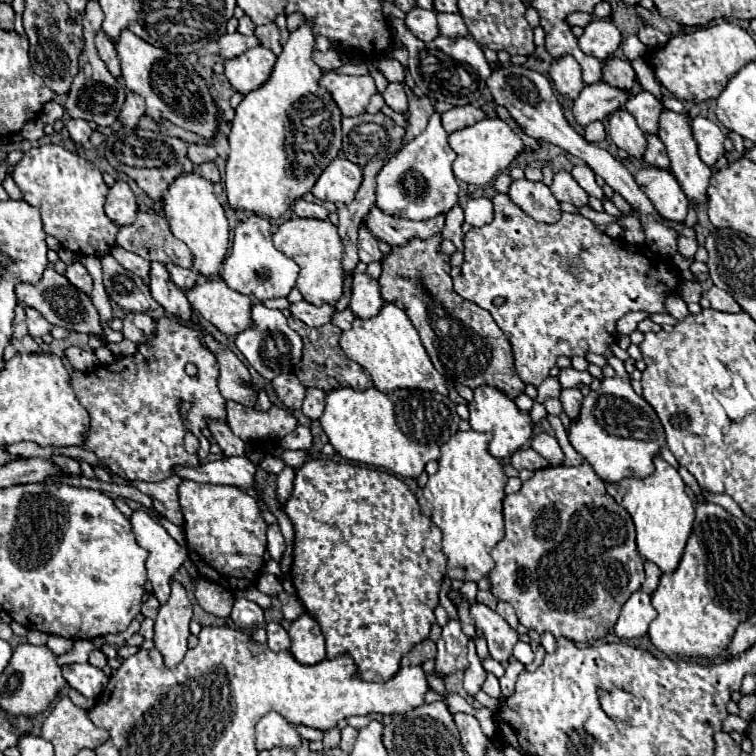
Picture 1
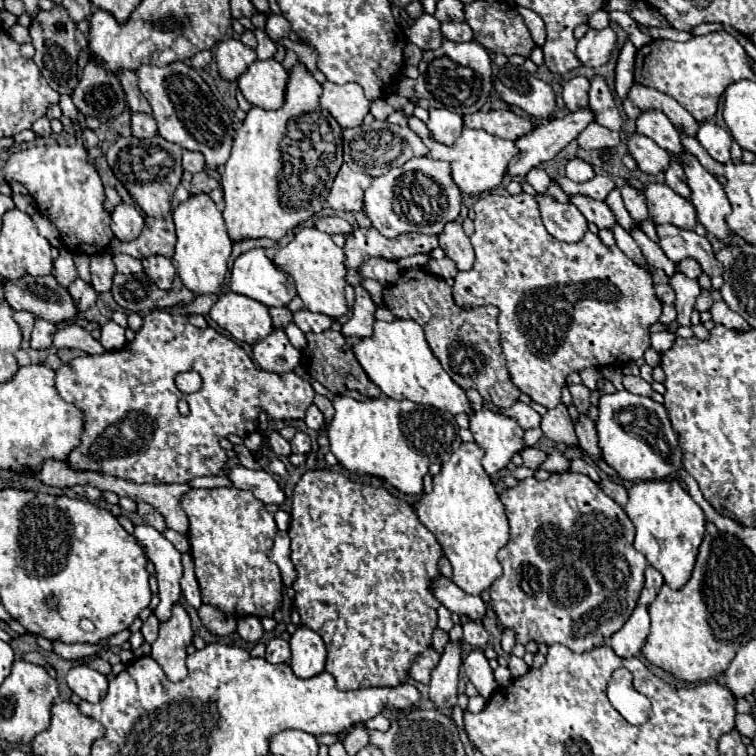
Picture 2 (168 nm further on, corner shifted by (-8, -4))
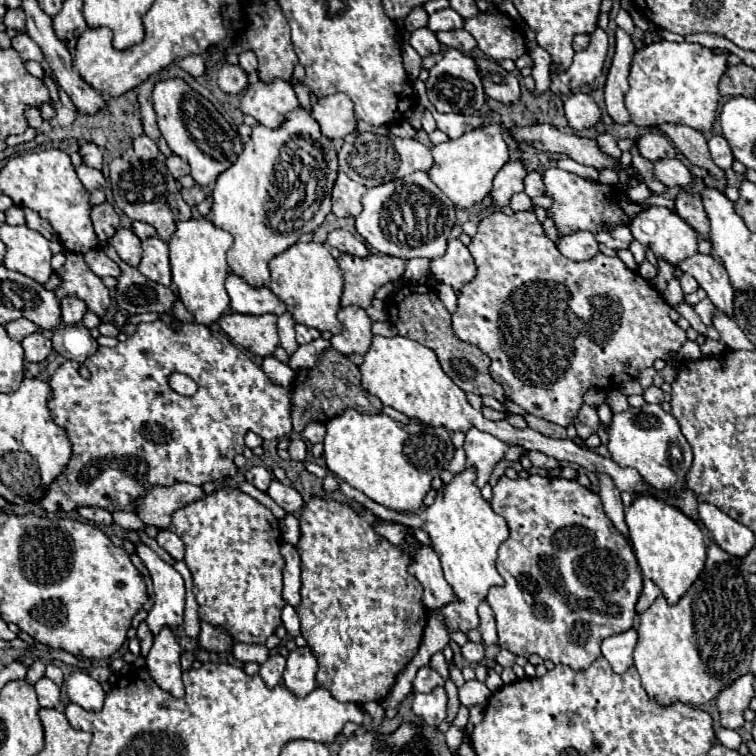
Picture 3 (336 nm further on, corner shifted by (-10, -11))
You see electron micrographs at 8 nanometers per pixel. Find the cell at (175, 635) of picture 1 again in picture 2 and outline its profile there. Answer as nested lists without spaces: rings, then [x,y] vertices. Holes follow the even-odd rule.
[[[181,604],[173,606],[173,616],[159,626],[159,638],[151,644],[151,658],[163,668],[171,682],[185,680],[187,666],[185,648],[193,640],[191,620]]]

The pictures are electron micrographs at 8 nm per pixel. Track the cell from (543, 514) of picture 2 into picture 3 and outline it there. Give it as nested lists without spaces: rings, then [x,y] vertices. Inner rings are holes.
[[[531,475],[529,479],[507,479],[501,477],[499,483],[493,487],[493,499],[491,499],[491,507],[495,513],[503,515],[507,525],[509,525],[509,539],[501,543],[499,547],[499,557],[497,557],[497,571],[501,573],[501,577],[505,579],[503,587],[491,587],[489,595],[487,595],[487,603],[491,605],[493,613],[495,613],[495,621],[497,621],[497,635],[499,635],[499,645],[507,651],[511,651],[513,655],[533,655],[537,653],[541,659],[551,659],[553,663],[563,663],[569,665],[571,669],[587,669],[599,655],[601,655],[601,641],[605,637],[623,633],[627,629],[633,627],[635,623],[635,605],[637,599],[641,595],[643,589],[643,577],[639,571],[639,563],[637,557],[633,553],[633,547],[629,543],[629,539],[619,533],[615,529],[615,525],[611,523],[611,519],[607,517],[603,503],[599,499],[597,493],[593,493],[591,489],[581,487],[577,481],[567,481],[567,479],[551,479],[551,477],[539,477],[539,475]]]

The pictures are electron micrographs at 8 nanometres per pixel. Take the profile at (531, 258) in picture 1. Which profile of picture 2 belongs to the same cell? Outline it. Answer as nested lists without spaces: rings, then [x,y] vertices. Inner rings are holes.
[[[525,192],[517,196],[487,194],[475,202],[473,210],[475,232],[471,244],[477,258],[469,272],[455,276],[453,300],[459,308],[487,304],[499,308],[497,328],[507,372],[523,394],[545,408],[555,408],[561,404],[561,388],[569,374],[585,368],[623,366],[625,362],[643,358],[643,352],[651,348],[649,328],[657,324],[661,316],[661,302],[655,296],[651,276],[643,268],[631,262],[617,246],[603,246],[593,232],[587,232],[585,238],[575,244],[553,240],[541,224],[537,200]]]

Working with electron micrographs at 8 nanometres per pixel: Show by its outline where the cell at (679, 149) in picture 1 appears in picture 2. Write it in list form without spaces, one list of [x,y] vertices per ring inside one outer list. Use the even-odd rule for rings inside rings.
[[[685,152],[683,170],[687,176],[687,184],[691,188],[691,204],[697,210],[697,220],[705,226],[709,234],[713,234],[719,242],[731,244],[733,232],[729,230],[725,218],[731,212],[731,204],[723,192],[719,180],[709,174],[697,158]]]

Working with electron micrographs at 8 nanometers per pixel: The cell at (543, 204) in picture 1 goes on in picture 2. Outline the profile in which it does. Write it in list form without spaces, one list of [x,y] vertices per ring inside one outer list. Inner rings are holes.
[[[547,194],[537,196],[537,204],[541,208],[543,224],[549,230],[551,236],[555,236],[561,242],[579,242],[587,228],[585,216],[571,204],[559,204],[557,200],[549,198]]]

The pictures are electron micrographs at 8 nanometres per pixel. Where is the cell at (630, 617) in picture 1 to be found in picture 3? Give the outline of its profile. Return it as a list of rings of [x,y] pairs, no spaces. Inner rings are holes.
[[[629,629],[625,633],[607,637],[601,643],[601,653],[611,663],[615,673],[625,673],[633,665],[635,647],[637,647],[637,631]]]

